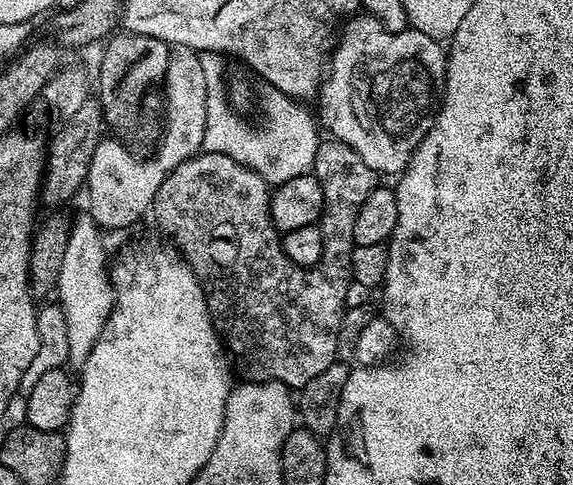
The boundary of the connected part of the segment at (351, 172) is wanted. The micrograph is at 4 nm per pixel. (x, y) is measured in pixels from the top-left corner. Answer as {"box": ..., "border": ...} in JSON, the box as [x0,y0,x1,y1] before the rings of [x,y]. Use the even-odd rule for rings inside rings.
{"box":[151,138,379,391],"border":[[[333,138],[322,140],[320,144],[318,144],[317,150],[315,151],[315,163],[313,164],[311,172],[313,176],[317,178],[319,187],[323,189],[324,201],[321,218],[318,221],[321,234],[323,235],[322,254],[319,263],[314,265],[312,269],[304,269],[302,265],[291,263],[291,259],[287,259],[287,255],[281,246],[282,234],[277,232],[275,223],[269,214],[270,186],[219,185],[219,181],[257,181],[261,177],[255,171],[251,171],[251,167],[247,167],[227,155],[223,155],[222,153],[207,153],[204,151],[198,153],[197,156],[187,159],[183,163],[179,163],[179,167],[175,167],[175,171],[171,171],[165,176],[163,183],[159,187],[159,191],[155,191],[155,199],[151,206],[151,217],[157,220],[158,227],[170,237],[168,240],[171,242],[172,248],[180,253],[181,258],[185,260],[186,265],[188,265],[189,270],[201,280],[201,286],[207,299],[209,314],[213,320],[213,328],[217,330],[226,350],[231,354],[236,372],[238,369],[242,375],[240,378],[244,382],[277,381],[297,391],[337,361],[338,331],[346,311],[345,294],[353,276],[352,253],[356,247],[354,243],[356,216],[359,215],[359,207],[366,202],[367,195],[369,195],[373,189],[378,188],[379,175],[374,172],[367,163],[364,163],[363,159],[360,158],[351,147]]]}

